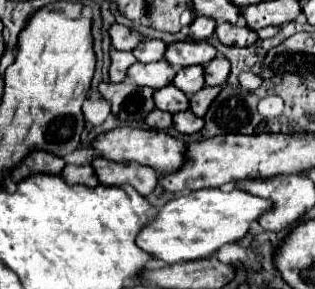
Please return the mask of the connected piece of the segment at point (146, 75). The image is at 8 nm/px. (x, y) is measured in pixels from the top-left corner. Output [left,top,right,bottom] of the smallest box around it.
[128,60,176,88]

